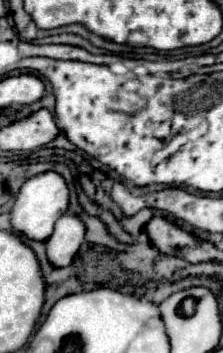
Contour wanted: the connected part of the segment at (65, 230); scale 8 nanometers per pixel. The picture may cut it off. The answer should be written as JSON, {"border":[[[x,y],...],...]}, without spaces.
{"border":[[[62,215],[52,237],[46,241],[48,259],[54,267],[68,267],[84,241],[86,227],[76,215]]]}

